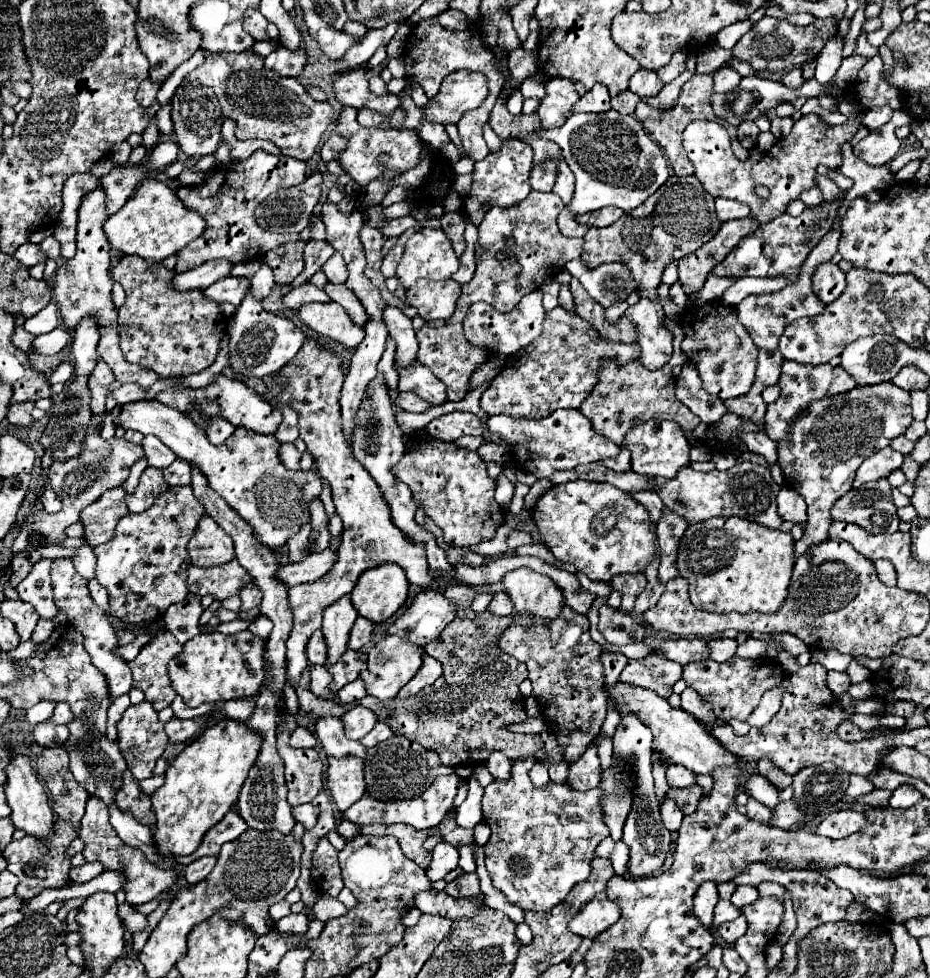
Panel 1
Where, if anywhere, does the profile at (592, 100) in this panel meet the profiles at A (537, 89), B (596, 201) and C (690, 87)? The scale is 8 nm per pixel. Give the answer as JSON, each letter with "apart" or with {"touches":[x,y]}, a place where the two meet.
{"A":"apart","B":{"touches":[592,111]},"C":"apart"}

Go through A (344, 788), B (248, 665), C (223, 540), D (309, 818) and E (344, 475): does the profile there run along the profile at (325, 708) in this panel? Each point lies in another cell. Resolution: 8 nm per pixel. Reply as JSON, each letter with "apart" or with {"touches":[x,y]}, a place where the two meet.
{"A":"apart","B":"apart","C":"apart","D":"apart","E":{"touches":[301,675]}}

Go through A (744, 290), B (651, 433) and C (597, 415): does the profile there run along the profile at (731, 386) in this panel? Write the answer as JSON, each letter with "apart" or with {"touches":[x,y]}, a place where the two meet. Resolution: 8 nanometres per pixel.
{"A":{"touches":[727,304]},"B":"apart","C":{"touches":[681,347]}}

